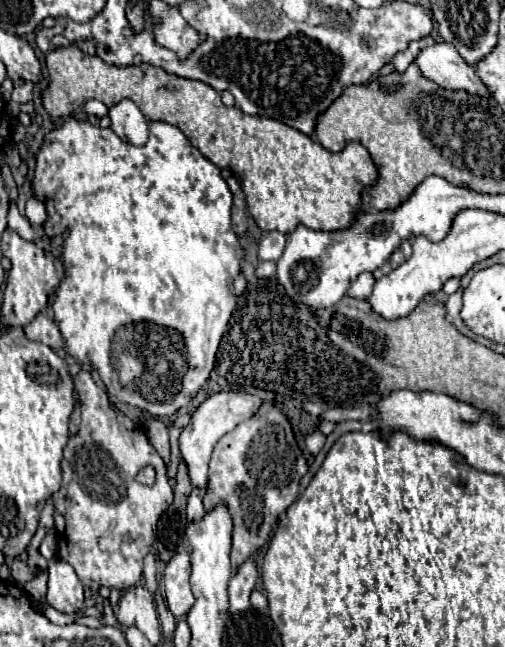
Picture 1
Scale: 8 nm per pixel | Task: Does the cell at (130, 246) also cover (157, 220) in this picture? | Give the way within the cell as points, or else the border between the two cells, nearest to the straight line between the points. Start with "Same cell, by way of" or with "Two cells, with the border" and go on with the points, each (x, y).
Same cell, by way of (155, 230)

